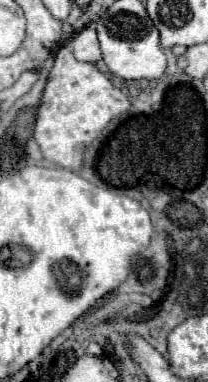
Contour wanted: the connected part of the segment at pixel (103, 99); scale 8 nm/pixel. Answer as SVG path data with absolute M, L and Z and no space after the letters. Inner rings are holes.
M63 46L57 50L55 66L47 78L37 110L33 134L41 151L25 151L26 166L79 170L79 164L83 164L83 148L87 148L87 144L91 144L107 124L125 120L127 116L150 116L161 110L163 92L169 84L161 80L163 76L148 80L147 86L141 86L140 80L123 80L107 68L103 50L101 52L101 59L91 66L91 62L75 60L71 47Z

